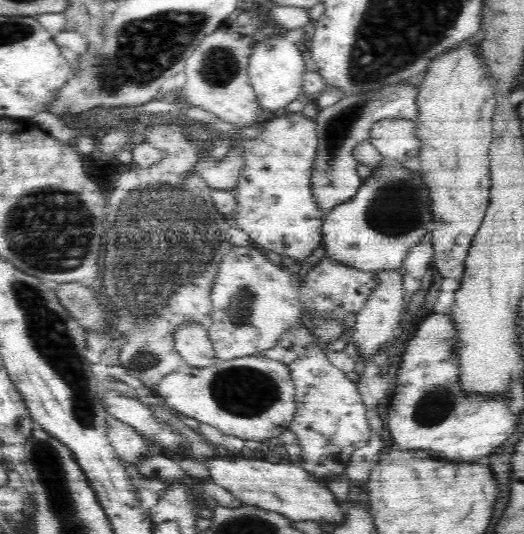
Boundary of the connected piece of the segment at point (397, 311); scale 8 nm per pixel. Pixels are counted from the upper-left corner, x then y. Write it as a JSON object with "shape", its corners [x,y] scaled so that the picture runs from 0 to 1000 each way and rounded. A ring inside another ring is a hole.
{"shape":[[[723,506],[719,515],[719,536],[700,558],[700,569],[679,590],[679,607],[668,620],[668,639],[677,644],[683,665],[693,682],[708,674],[723,659],[727,648],[746,640],[758,629],[761,603],[765,603],[767,582],[771,581],[771,536],[767,534],[767,513],[761,506]]]}

